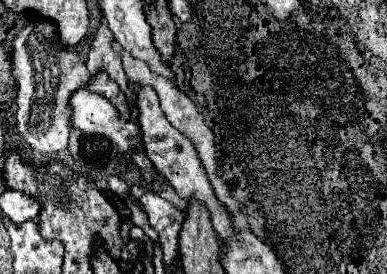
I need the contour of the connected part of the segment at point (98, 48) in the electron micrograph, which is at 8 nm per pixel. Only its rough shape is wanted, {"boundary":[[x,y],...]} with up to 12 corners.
{"boundary":[[106,19],[90,43],[86,65],[92,75],[104,69],[126,91],[122,61],[112,47]]}

